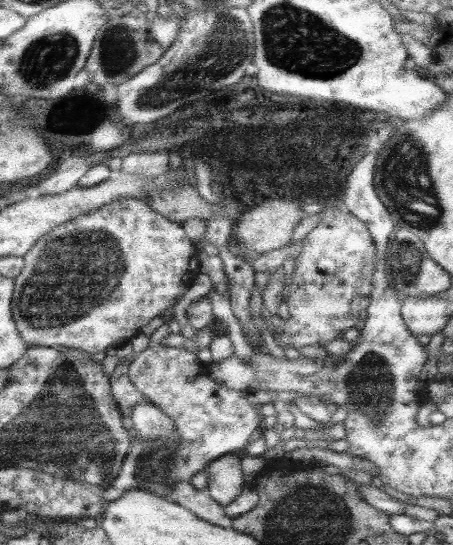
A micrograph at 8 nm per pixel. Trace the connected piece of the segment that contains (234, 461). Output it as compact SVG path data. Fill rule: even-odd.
M231 454L213 459L205 470L208 496L219 505L231 503L245 485L239 459Z

